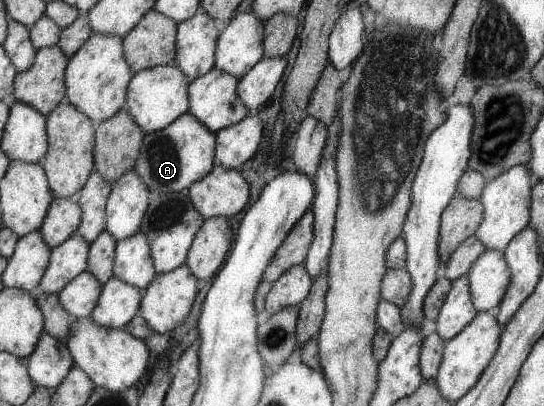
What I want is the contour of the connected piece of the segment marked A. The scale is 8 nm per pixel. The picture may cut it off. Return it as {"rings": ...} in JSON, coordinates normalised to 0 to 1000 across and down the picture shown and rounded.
{"rings":[[[346,276],[301,320],[274,328],[259,365],[259,384],[252,394],[250,416],[274,453],[279,480],[346,470],[357,451],[379,438],[393,419],[399,399],[399,328],[360,283]]]}

